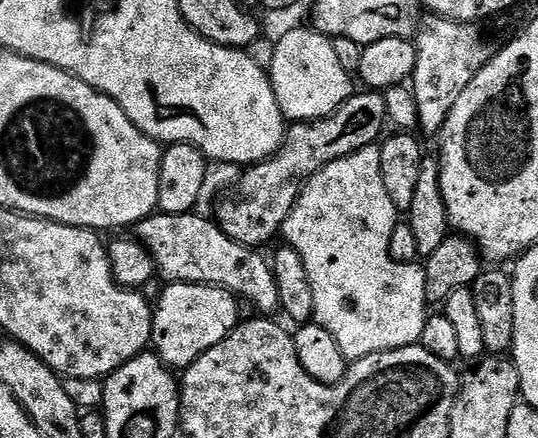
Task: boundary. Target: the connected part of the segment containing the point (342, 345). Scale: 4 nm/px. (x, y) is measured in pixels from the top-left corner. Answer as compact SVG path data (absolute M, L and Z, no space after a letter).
M377 144L367 146L363 150L355 150L319 170L310 180L306 180L301 185L301 192L297 196L295 206L291 214L285 220L283 229L284 243L288 247L294 248L303 258L303 266L307 266L307 278L311 278L311 290L315 294L315 320L316 323L322 324L328 332L339 342L339 350L343 350L346 360L352 362L359 358L367 358L371 354L379 354L387 350L396 348L406 348L412 344L418 343L423 334L423 326L427 319L427 301L425 299L425 270L420 263L400 264L391 258L388 247L391 243L392 231L395 230L399 223L399 213L395 202L391 202L391 197L387 195L387 190L383 187L383 174L379 170L380 147Z

